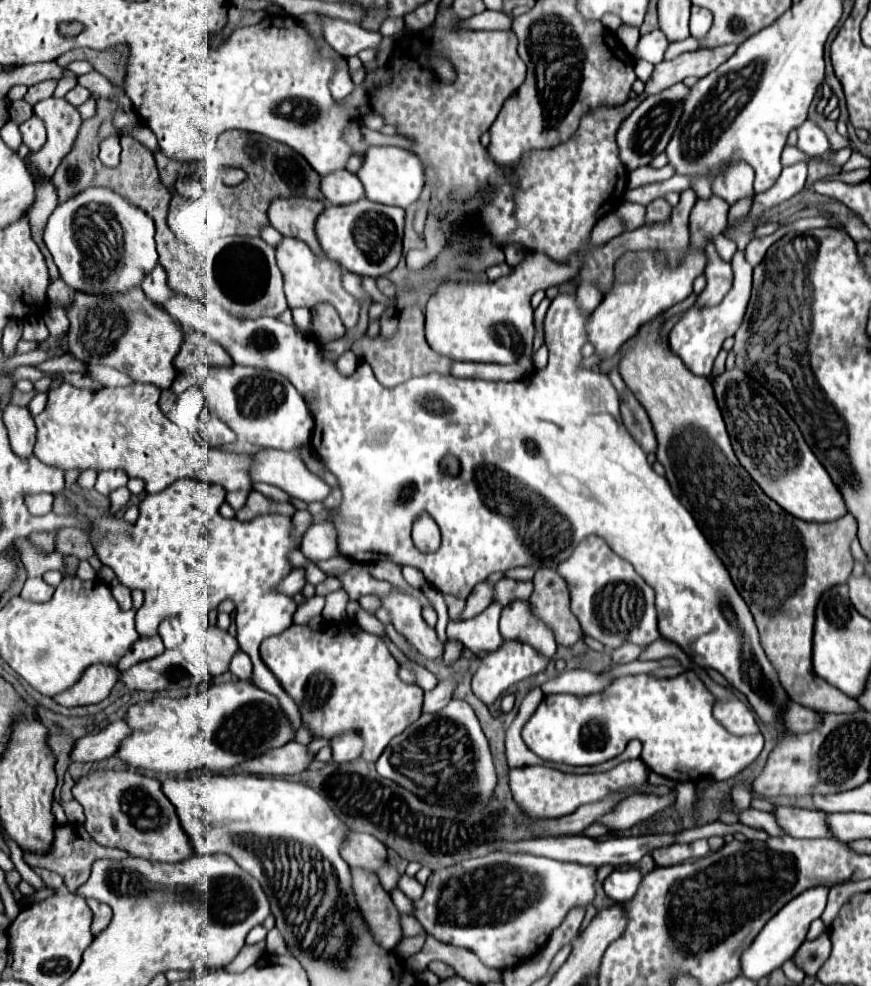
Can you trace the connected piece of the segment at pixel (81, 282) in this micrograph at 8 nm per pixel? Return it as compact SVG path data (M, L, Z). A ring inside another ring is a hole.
M88 188L86 192L80 192L78 196L66 202L60 202L58 208L54 210L54 216L50 216L48 220L44 240L54 258L54 264L60 270L60 278L72 290L84 292L84 294L104 296L104 294L128 292L140 286L144 276L158 264L152 218L140 208L132 206L122 196L118 196L116 192L110 192L106 188Z

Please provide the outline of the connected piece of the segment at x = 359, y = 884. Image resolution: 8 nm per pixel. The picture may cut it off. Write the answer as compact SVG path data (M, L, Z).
M350 868L352 872L352 888L356 894L358 910L368 924L374 940L392 950L402 940L400 930L400 912L390 900L390 894L380 886L378 876L364 868Z

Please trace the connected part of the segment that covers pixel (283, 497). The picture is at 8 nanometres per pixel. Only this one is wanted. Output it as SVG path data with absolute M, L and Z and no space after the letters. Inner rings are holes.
M254 484L254 490L258 490L260 494L264 494L266 498L270 498L274 502L290 502L290 496L272 484Z

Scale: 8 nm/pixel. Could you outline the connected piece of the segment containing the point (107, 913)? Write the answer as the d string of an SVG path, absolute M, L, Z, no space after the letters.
M88 898L86 904L90 906L92 914L94 914L94 922L92 922L92 934L98 936L98 932L102 932L102 928L106 928L106 924L110 924L112 920L112 908L108 908L106 904Z

